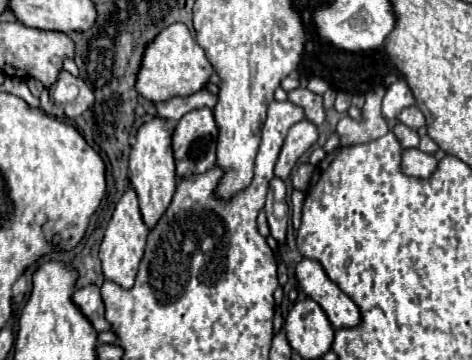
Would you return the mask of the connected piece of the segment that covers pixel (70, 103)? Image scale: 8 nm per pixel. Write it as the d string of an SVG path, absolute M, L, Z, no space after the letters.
M62 71L56 85L48 91L54 103L64 107L64 115L70 119L82 115L94 103L94 93L86 87L86 83L80 77L72 77L68 71Z

